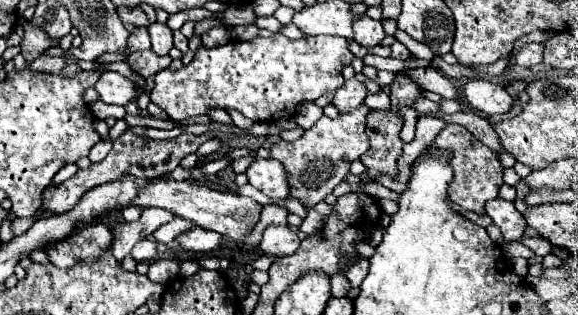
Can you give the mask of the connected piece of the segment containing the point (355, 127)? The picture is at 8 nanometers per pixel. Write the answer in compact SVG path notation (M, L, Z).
M360 104L352 112L344 112L338 118L322 116L296 142L276 142L270 148L272 158L282 162L288 174L288 184L290 184L288 198L300 200L306 208L314 208L328 194L332 194L332 190L348 176L352 160L360 158L360 154L368 150L368 140L364 132L368 112L370 108L366 104Z

